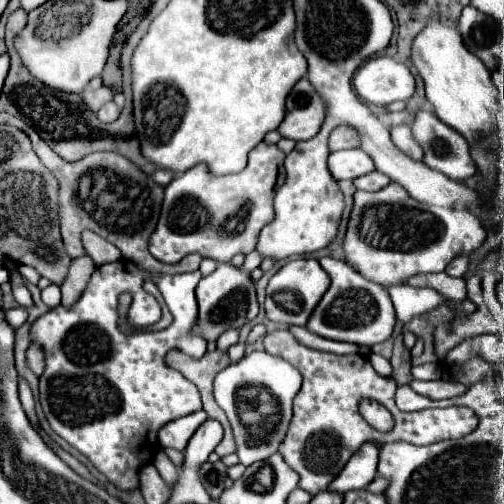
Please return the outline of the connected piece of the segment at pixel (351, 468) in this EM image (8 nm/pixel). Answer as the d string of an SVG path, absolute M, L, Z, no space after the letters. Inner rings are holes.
M365 444L365 446L361 446L351 456L351 460L341 470L341 474L329 484L329 490L333 488L333 492L345 494L349 490L361 490L367 484L371 484L373 478L377 476L379 450L381 450L379 444Z

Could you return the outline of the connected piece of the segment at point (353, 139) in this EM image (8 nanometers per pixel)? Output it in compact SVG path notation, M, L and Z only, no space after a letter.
M337 126L329 136L329 150L345 150L345 148L359 148L361 136L357 130L347 126Z

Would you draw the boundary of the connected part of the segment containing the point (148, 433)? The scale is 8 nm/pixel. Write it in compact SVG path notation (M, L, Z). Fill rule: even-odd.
M129 260L97 266L89 280L87 290L83 292L81 300L73 308L57 306L47 314L43 314L31 326L31 338L33 342L39 342L43 346L45 360L47 360L47 368L39 378L41 380L39 388L41 388L41 406L51 430L57 436L61 436L65 442L69 442L73 448L77 448L83 456L87 456L89 462L101 474L105 474L105 478L111 484L115 484L119 490L139 488L139 480L137 480L139 468L143 468L155 458L153 454L159 450L157 432L161 430L161 426L201 410L201 396L197 388L181 372L165 364L165 354L173 348L179 348L181 352L195 358L201 358L207 352L207 340L201 340L201 336L193 332L193 324L197 324L195 288L201 280L201 272L175 274L175 276L153 274L151 278L155 280L157 288L161 290L173 314L173 324L165 330L125 334L117 326L119 294L140 290L147 276L151 274L143 272L139 266L135 266Z

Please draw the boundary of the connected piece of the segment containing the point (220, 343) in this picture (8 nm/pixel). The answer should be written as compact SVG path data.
M229 330L229 332L223 332L221 336L219 336L219 340L217 340L217 348L221 348L221 350L227 350L231 344L237 344L237 340L239 340L239 330Z

